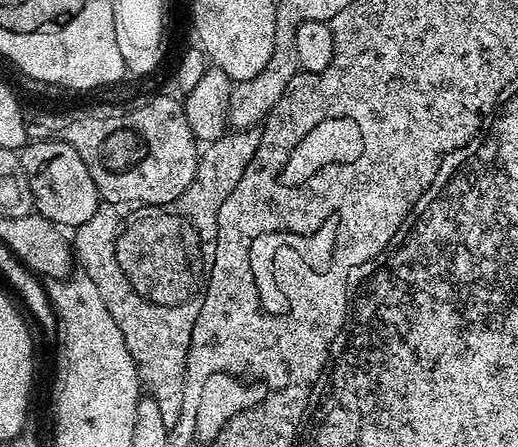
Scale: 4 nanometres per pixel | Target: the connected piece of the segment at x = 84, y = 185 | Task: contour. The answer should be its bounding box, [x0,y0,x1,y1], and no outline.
[19,140,99,231]

